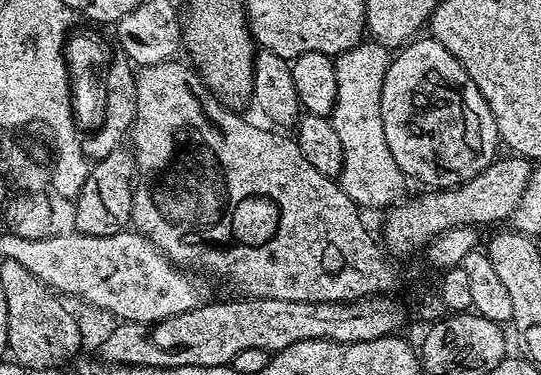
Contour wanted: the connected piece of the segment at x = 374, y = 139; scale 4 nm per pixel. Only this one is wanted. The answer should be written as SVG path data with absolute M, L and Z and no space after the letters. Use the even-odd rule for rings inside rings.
M363 41L334 59L336 105L332 122L344 149L340 186L362 209L389 208L403 198L402 186L408 183L400 165L396 165L396 157L392 157L388 149L388 141L384 141L384 121L380 117L380 93L384 89L384 77L391 58L387 48L373 41Z

